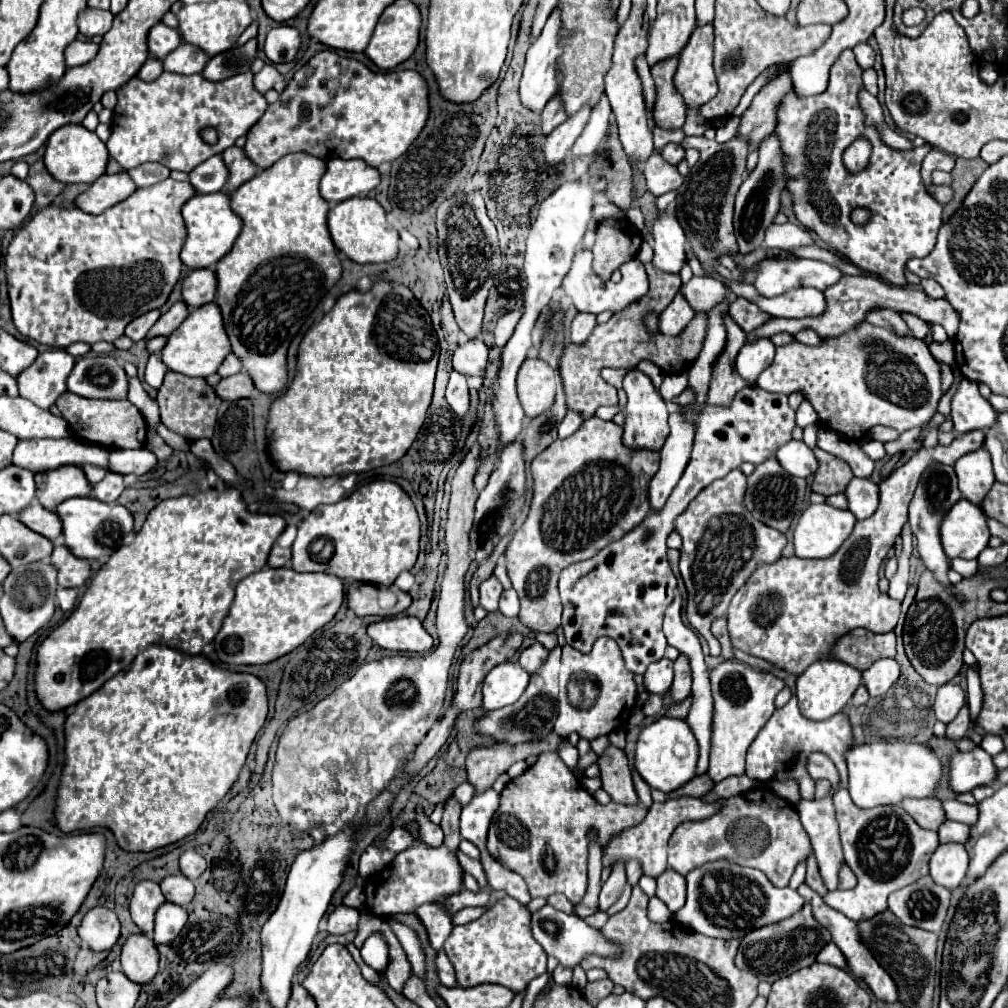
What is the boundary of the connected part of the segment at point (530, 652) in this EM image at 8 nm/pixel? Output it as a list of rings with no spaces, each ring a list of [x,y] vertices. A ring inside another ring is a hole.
[[[533,642],[531,646],[527,646],[527,648],[521,652],[519,664],[521,664],[523,670],[527,670],[529,674],[533,674],[533,672],[537,672],[537,670],[541,668],[541,664],[545,662],[545,656],[547,656],[547,654],[549,654],[549,650],[547,650],[543,644]]]

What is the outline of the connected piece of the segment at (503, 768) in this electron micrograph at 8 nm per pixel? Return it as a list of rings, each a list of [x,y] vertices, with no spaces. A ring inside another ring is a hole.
[[[549,732],[545,738],[537,742],[523,742],[521,746],[505,746],[505,742],[495,742],[491,746],[477,746],[467,754],[467,780],[483,792],[491,788],[495,778],[509,770],[509,766],[517,760],[525,760],[531,754],[541,754],[549,750],[557,750],[561,744],[561,736]]]

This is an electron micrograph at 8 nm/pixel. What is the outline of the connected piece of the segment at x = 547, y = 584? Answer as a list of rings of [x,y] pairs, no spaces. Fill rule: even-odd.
[[[589,418],[569,438],[555,440],[531,464],[533,500],[523,526],[513,534],[507,550],[507,574],[521,598],[519,620],[535,632],[555,632],[561,626],[561,600],[557,590],[559,572],[575,562],[593,558],[611,540],[623,538],[631,532],[649,512],[649,482],[659,468],[659,452],[625,450],[621,444],[623,428],[601,418]]]

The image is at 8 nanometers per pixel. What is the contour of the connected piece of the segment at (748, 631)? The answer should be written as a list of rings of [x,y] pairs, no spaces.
[[[973,430],[969,434],[957,436],[949,446],[937,444],[933,448],[917,450],[903,466],[893,470],[891,476],[879,484],[879,506],[875,514],[865,520],[859,520],[857,526],[853,528],[853,534],[843,542],[843,546],[833,556],[821,558],[821,560],[803,560],[803,558],[791,556],[791,558],[779,558],[773,564],[765,564],[757,568],[749,576],[749,580],[739,588],[739,592],[733,596],[733,602],[727,608],[727,628],[729,628],[731,644],[747,654],[753,654],[771,662],[779,670],[799,676],[813,662],[827,660],[837,638],[841,638],[853,628],[867,628],[873,632],[891,632],[897,626],[897,620],[901,614],[901,602],[891,600],[887,594],[879,590],[877,572],[889,548],[893,546],[895,538],[901,534],[903,524],[907,522],[907,506],[909,506],[909,500],[913,498],[917,482],[925,472],[925,468],[931,466],[933,462],[953,466],[961,456],[979,450],[983,446],[983,438],[985,434],[981,430]]]

